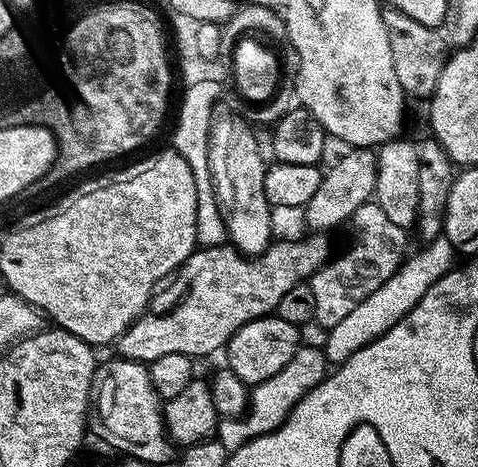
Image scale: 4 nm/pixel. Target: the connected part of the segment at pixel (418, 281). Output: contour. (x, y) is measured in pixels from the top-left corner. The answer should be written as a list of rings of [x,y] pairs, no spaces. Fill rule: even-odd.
[[[444,235],[427,242],[422,248],[424,249],[418,253],[412,253],[401,268],[368,295],[368,298],[364,299],[364,302],[360,303],[343,322],[327,332],[326,345],[324,344],[327,362],[334,365],[342,364],[360,347],[367,346],[389,331],[424,297],[432,283],[438,282],[454,267],[456,251]]]

